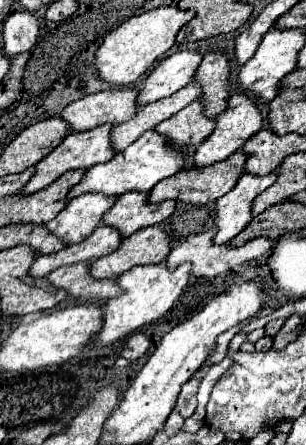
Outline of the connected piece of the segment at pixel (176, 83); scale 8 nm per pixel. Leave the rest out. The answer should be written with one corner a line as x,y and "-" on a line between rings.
183,50
163,58
159,66
155,66
153,72
137,86
137,104
145,106
187,86
193,78
195,68
199,66
199,60
201,54
193,50

